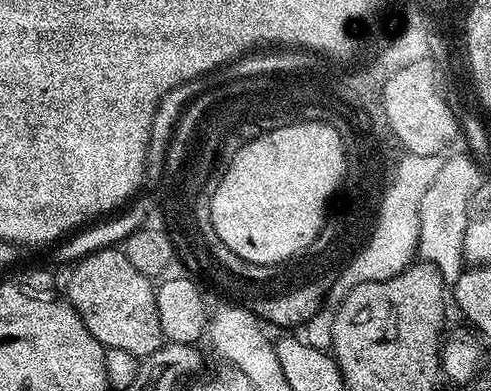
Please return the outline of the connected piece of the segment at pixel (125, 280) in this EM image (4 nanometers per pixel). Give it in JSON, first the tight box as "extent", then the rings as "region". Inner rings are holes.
{"extent":[65,248,164,359],"region":[[[121,248],[96,250],[70,270],[65,296],[80,319],[84,319],[84,327],[96,335],[103,347],[128,351],[139,359],[151,357],[162,348],[164,338],[160,331],[160,314],[156,311],[155,282],[136,271]]]}

